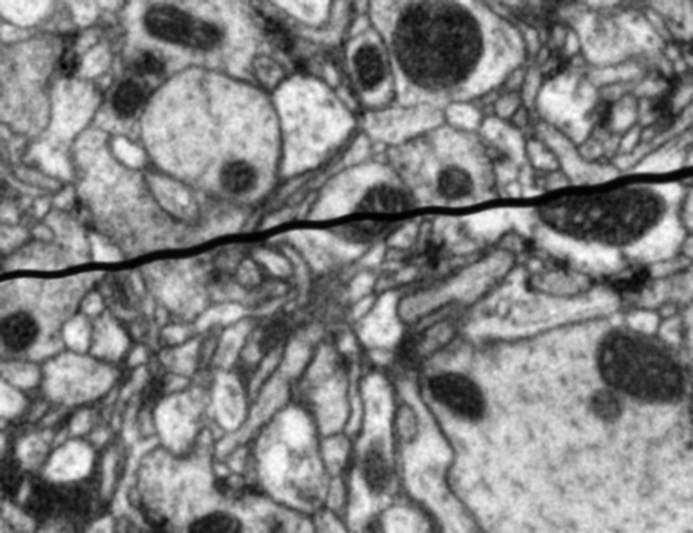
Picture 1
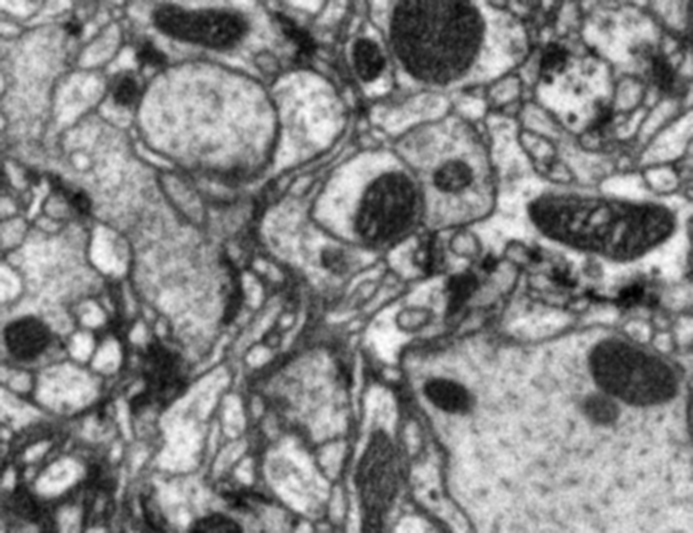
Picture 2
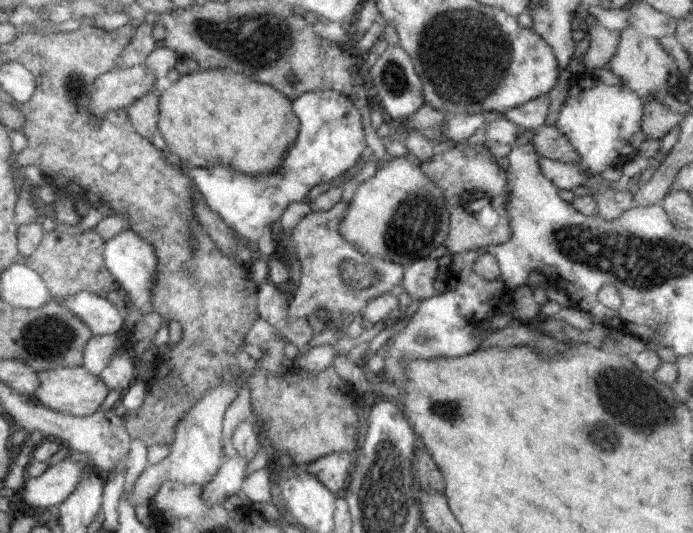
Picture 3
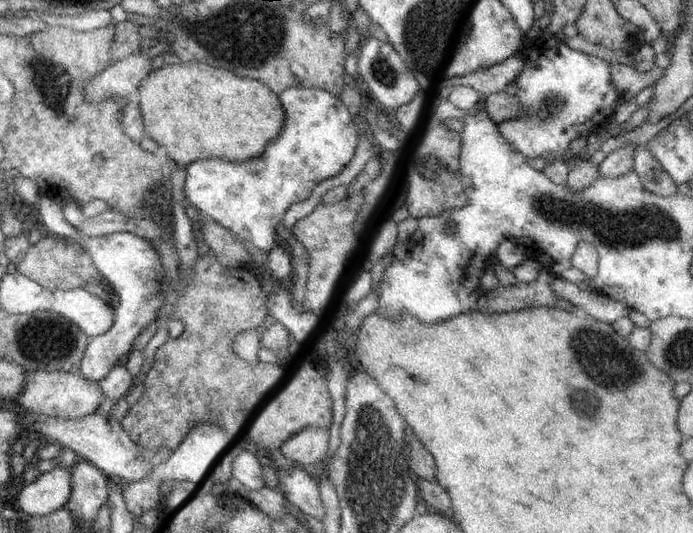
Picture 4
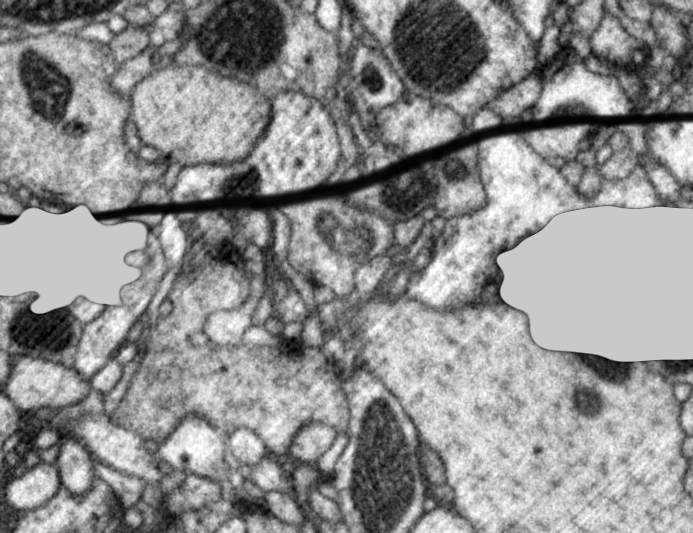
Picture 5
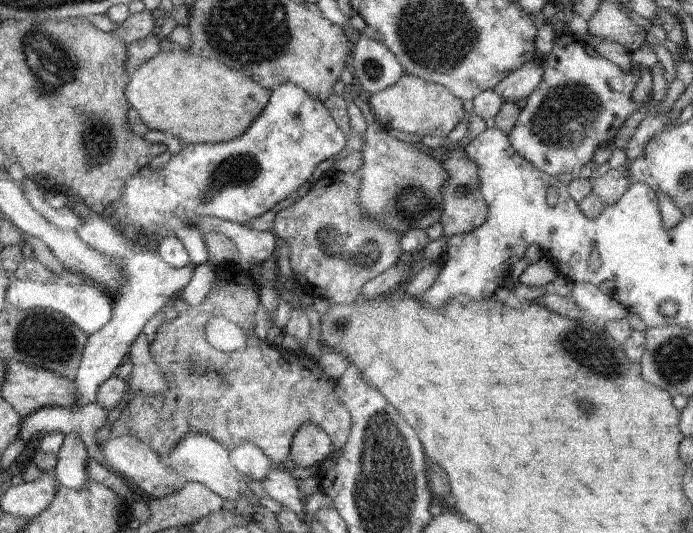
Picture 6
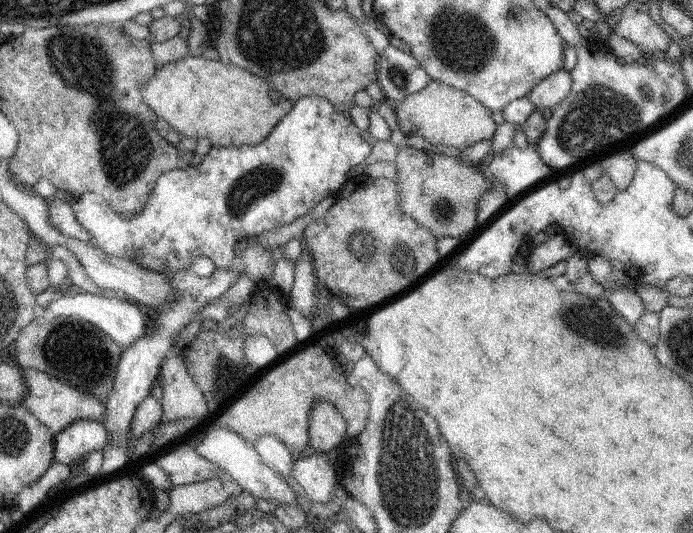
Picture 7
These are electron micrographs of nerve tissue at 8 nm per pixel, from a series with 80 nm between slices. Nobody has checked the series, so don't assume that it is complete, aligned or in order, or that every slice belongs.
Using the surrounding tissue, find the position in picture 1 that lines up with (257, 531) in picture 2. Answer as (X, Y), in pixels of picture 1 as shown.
(256, 526)

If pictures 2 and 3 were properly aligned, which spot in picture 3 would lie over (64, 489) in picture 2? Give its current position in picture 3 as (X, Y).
(69, 491)

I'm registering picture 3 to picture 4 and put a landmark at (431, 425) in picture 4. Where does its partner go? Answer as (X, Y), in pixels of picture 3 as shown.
(446, 450)

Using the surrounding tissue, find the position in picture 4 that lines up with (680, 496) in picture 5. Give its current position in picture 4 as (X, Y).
(675, 495)

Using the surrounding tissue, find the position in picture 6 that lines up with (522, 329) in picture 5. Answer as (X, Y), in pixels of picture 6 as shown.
(523, 338)

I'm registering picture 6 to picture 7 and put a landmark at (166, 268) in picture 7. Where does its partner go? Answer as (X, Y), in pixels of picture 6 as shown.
(138, 257)

